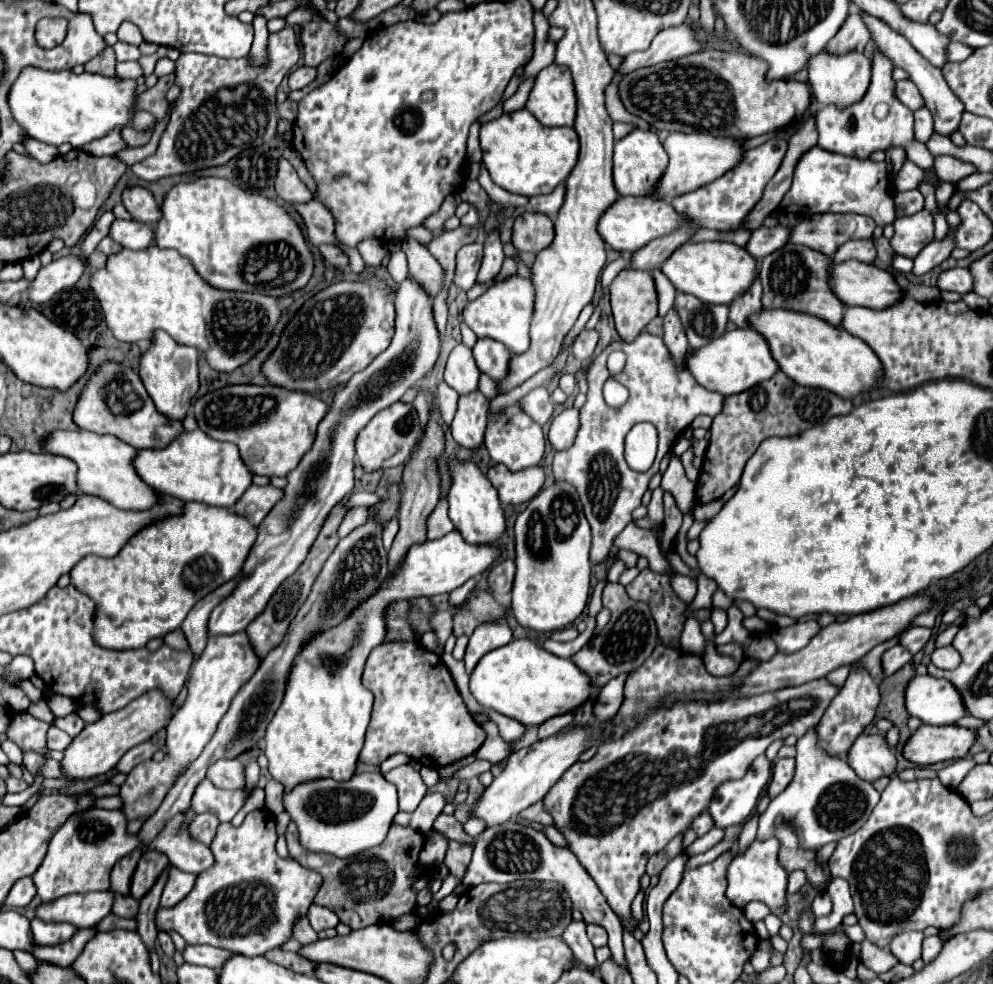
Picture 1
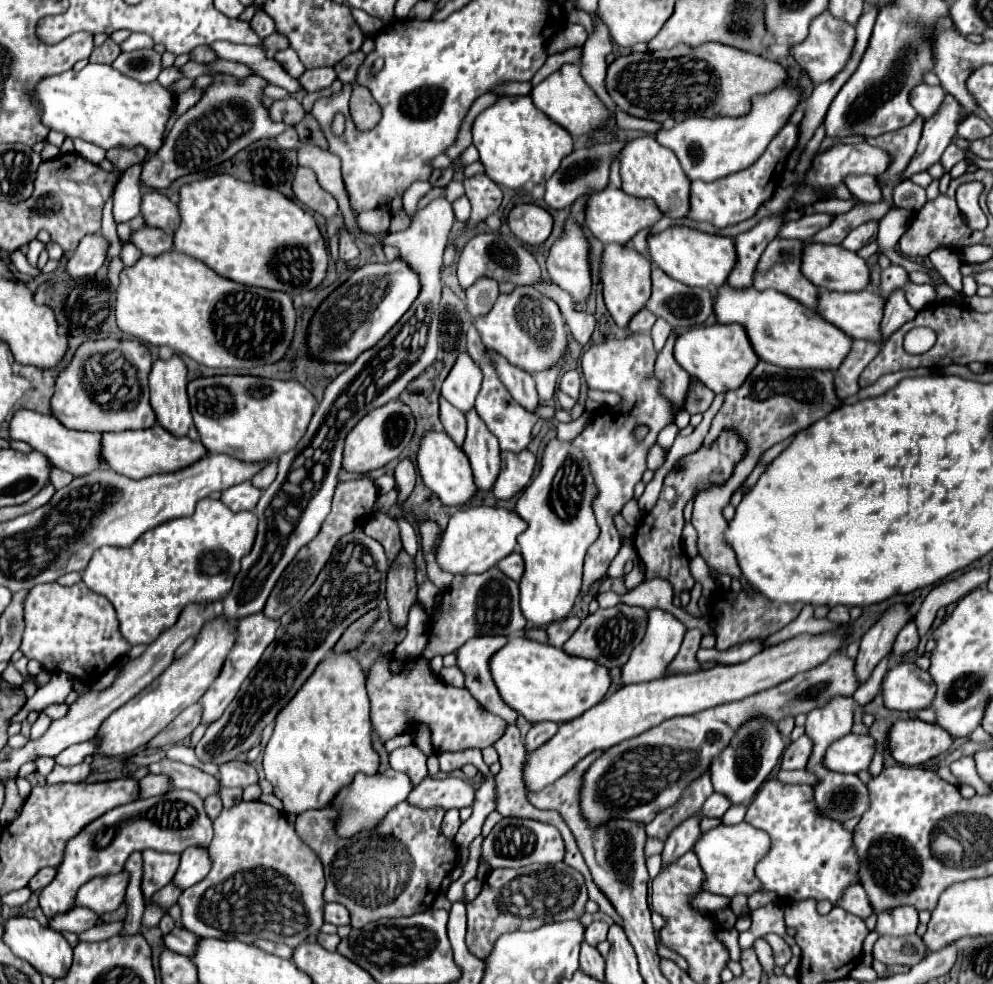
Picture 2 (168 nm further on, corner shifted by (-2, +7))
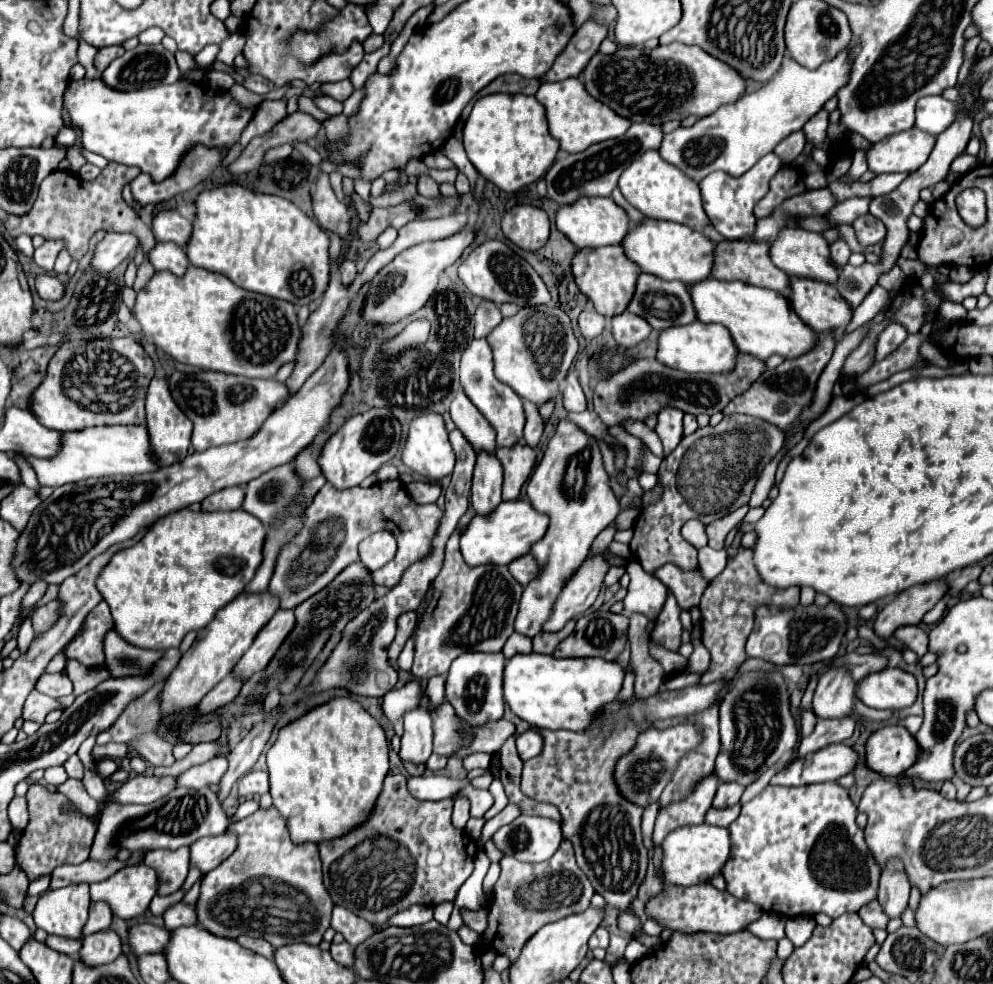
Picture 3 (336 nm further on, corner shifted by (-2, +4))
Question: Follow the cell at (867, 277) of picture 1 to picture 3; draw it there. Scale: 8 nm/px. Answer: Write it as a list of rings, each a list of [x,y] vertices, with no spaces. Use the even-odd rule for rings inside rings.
[[[786,226],[786,228],[780,230],[778,240],[770,242],[770,258],[786,274],[822,280],[822,282],[828,282],[828,284],[836,284],[838,274],[840,274],[838,266],[828,256],[828,246],[826,246],[824,236],[816,234],[816,232],[808,232],[800,226]]]

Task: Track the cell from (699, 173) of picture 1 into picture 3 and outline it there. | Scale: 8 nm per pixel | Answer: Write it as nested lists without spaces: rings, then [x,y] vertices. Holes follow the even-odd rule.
[[[852,44],[836,54],[832,60],[820,64],[820,68],[810,70],[800,66],[790,56],[784,58],[776,76],[766,82],[760,90],[744,94],[736,104],[726,104],[714,114],[700,118],[694,126],[680,126],[678,130],[664,136],[660,146],[660,156],[680,168],[686,176],[700,182],[710,172],[722,170],[730,176],[740,176],[750,170],[762,156],[770,154],[774,146],[790,136],[824,108],[824,104],[836,96],[844,84],[848,84],[852,74]]]

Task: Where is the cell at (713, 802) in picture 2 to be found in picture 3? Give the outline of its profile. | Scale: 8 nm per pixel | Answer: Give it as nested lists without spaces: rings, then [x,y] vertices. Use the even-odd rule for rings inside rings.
[[[720,782],[712,806],[716,806],[716,808],[734,806],[734,804],[740,800],[742,792],[744,792],[744,788],[740,788],[740,784],[734,784],[734,782]]]

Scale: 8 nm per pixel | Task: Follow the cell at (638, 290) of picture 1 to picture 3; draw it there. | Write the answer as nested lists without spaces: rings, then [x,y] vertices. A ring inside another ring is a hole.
[[[620,244],[616,246],[604,246],[604,248],[584,248],[572,258],[572,274],[578,290],[594,304],[594,308],[604,314],[606,318],[612,318],[616,314],[622,314],[628,306],[628,300],[634,294],[636,278],[640,274],[640,268],[624,256],[624,250]]]

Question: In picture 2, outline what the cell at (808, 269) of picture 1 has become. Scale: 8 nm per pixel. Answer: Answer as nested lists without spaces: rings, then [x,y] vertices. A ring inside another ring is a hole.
[[[774,239],[768,243],[766,251],[762,253],[760,257],[760,263],[756,267],[756,279],[754,279],[754,287],[758,291],[764,291],[764,289],[776,289],[796,301],[800,301],[802,305],[806,307],[812,307],[816,309],[818,307],[818,295],[820,295],[820,289],[816,285],[812,285],[812,281],[808,281],[804,275],[802,275],[802,253],[804,253],[804,247],[806,243],[800,241],[800,239]]]

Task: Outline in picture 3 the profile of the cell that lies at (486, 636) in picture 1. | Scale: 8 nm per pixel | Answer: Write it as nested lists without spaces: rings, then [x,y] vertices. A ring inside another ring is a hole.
[[[464,652],[458,656],[446,676],[446,694],[444,698],[452,704],[456,716],[470,724],[480,726],[492,720],[500,720],[504,714],[504,698],[502,698],[502,670],[504,670],[504,654],[502,652]]]

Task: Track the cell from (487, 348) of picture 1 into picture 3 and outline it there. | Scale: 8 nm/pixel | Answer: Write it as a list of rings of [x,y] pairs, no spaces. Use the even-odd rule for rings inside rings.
[[[524,402],[524,408],[526,408],[526,414],[528,414],[526,428],[524,428],[524,440],[530,448],[536,448],[540,438],[542,438],[542,432],[544,432],[544,422],[538,416],[538,406],[536,404]]]

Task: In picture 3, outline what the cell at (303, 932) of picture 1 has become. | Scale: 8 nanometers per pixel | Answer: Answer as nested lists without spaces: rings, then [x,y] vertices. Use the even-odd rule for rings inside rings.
[[[348,942],[332,944],[330,954],[332,954],[332,958],[334,958],[338,964],[342,964],[342,966],[346,966],[346,968],[352,968],[352,966],[354,966],[354,948],[352,948]]]

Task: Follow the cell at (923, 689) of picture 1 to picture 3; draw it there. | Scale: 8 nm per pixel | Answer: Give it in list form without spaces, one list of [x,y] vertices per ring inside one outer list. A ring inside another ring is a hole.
[[[886,668],[882,672],[874,672],[856,684],[856,698],[866,704],[868,708],[892,708],[900,710],[912,706],[916,700],[916,680],[912,674]]]

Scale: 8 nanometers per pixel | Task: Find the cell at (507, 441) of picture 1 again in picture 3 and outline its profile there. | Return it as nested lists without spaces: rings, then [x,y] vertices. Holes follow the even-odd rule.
[[[472,340],[468,348],[462,354],[460,362],[460,386],[464,394],[470,398],[470,402],[486,416],[486,420],[494,426],[496,430],[496,444],[498,448],[510,448],[522,438],[522,430],[526,424],[526,414],[522,406],[522,398],[508,386],[504,386],[496,376],[494,376],[494,364],[492,364],[492,348],[488,348],[488,342],[482,340]]]

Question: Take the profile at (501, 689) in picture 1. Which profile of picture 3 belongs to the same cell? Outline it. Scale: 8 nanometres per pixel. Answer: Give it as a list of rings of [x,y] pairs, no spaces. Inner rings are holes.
[[[516,654],[504,668],[504,700],[510,710],[532,726],[548,730],[588,730],[606,704],[618,698],[622,666],[604,658],[554,658],[546,654]]]

